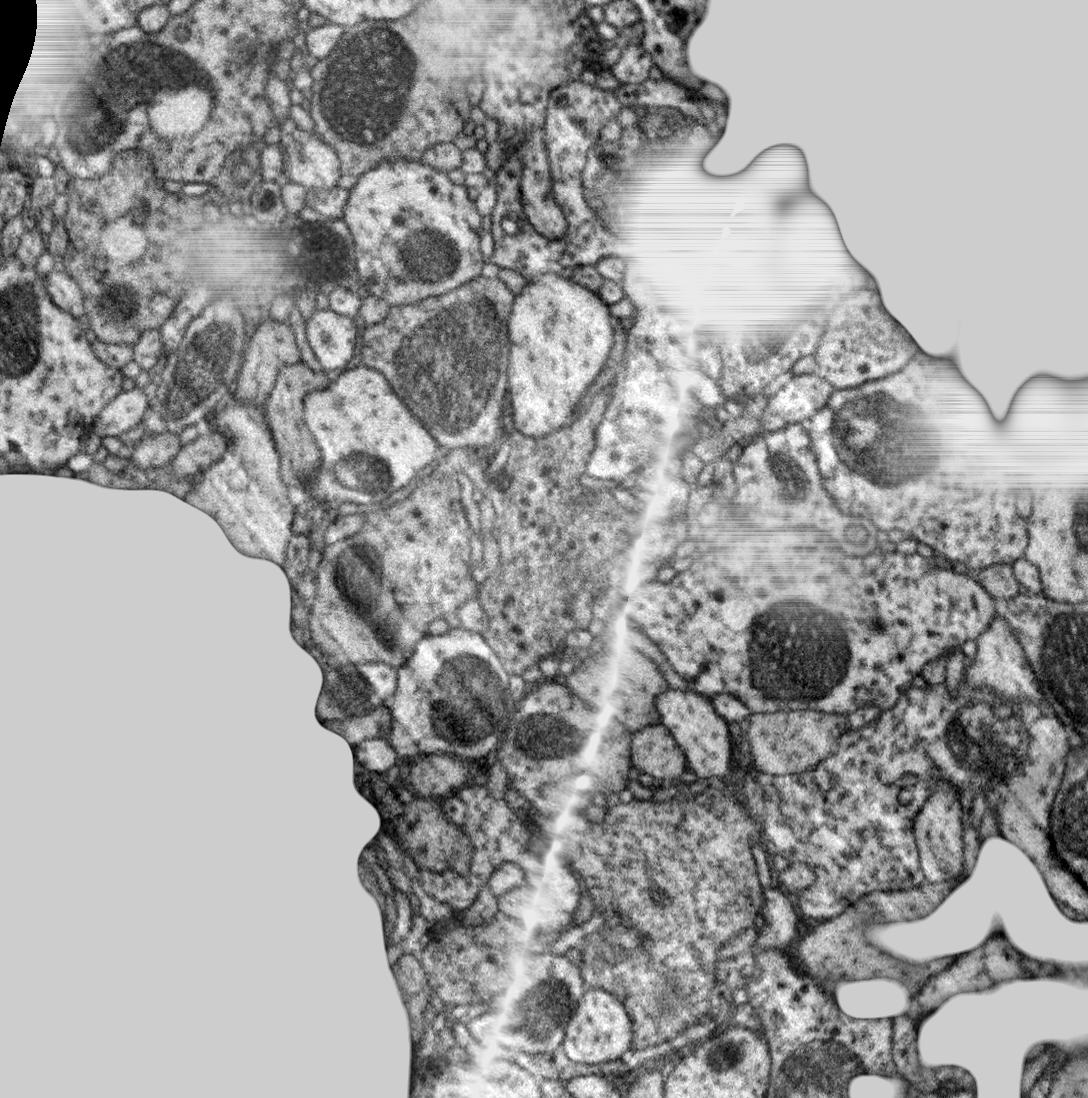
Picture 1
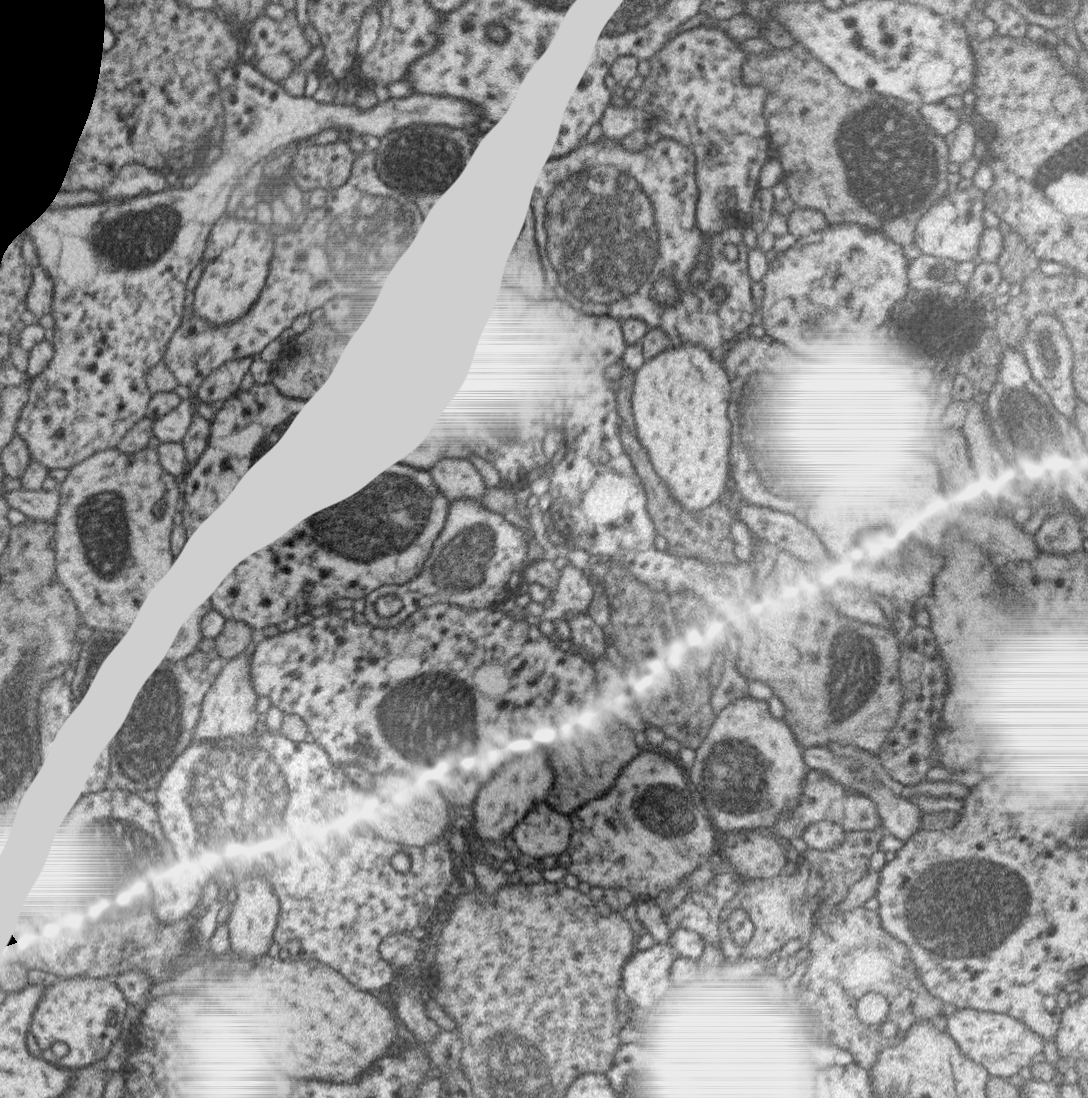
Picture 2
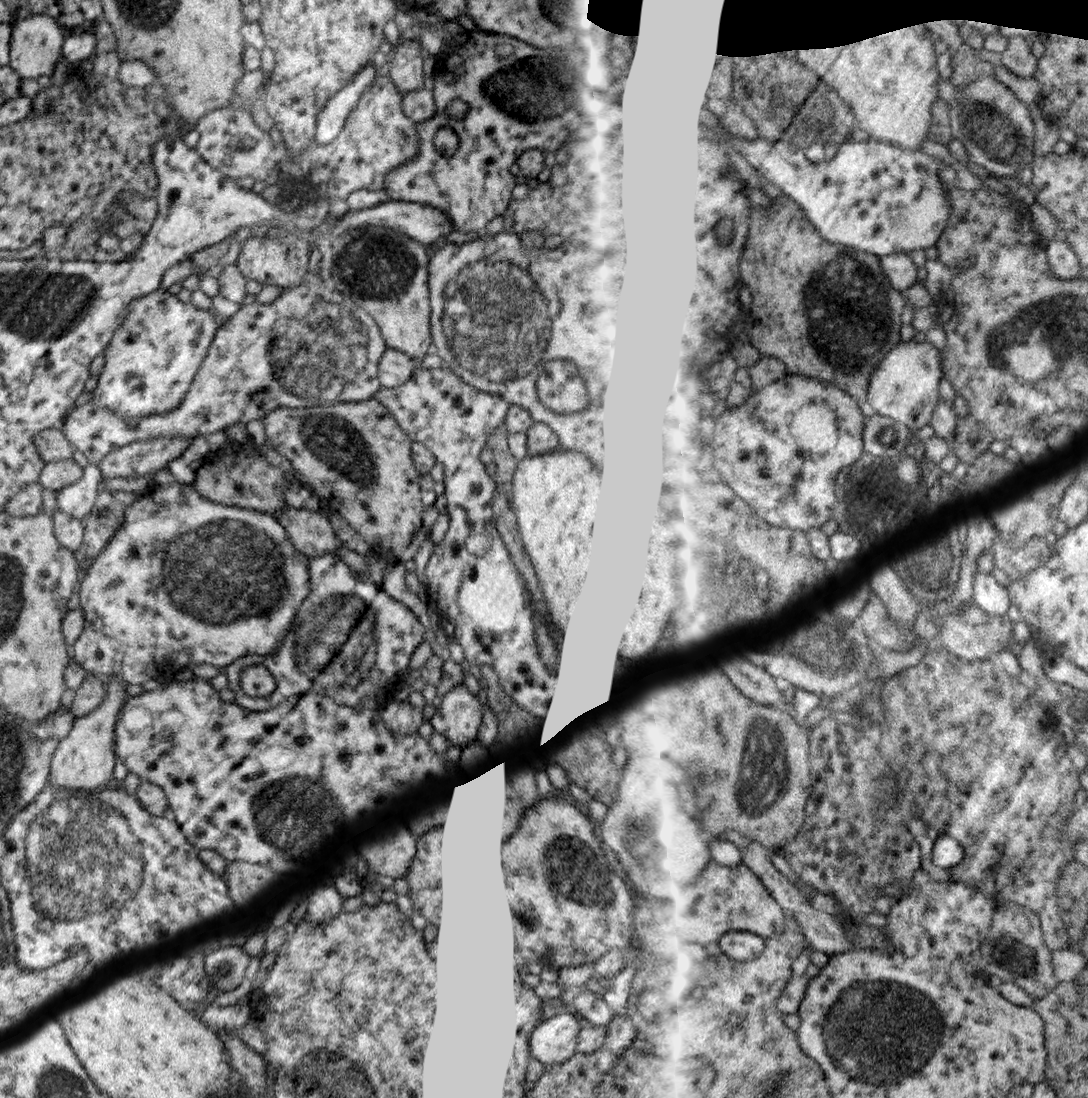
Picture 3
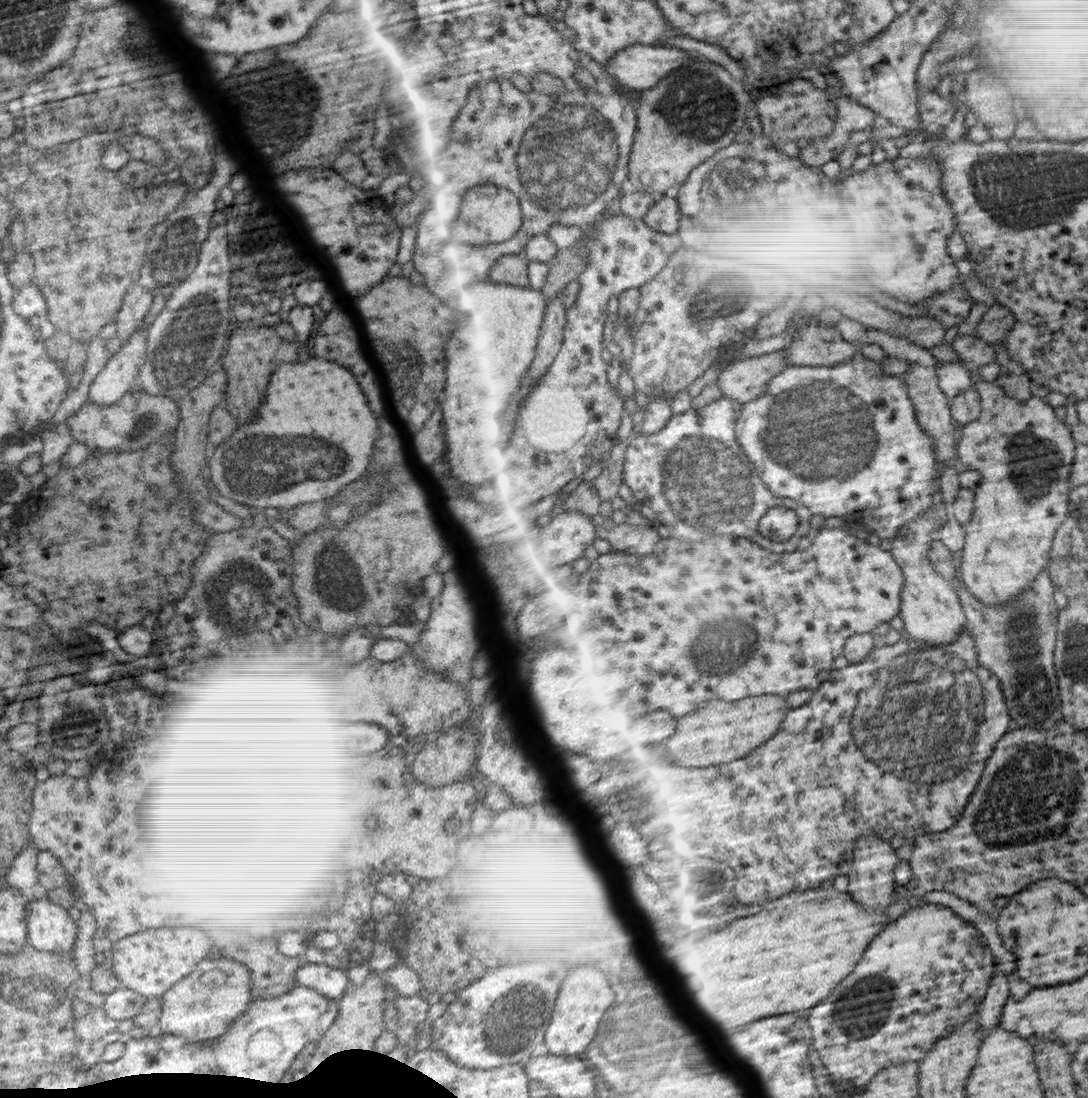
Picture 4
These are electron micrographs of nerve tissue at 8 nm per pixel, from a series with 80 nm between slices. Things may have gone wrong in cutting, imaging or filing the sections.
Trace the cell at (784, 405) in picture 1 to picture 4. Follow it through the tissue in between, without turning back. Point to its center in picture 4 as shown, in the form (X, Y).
(743, 379)

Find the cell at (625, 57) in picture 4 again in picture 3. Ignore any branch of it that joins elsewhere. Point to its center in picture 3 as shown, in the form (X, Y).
(425, 225)

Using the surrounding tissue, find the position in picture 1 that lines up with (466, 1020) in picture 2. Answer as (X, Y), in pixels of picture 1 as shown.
(721, 945)

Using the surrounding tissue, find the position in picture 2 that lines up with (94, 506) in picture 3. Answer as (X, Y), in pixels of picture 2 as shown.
(191, 429)

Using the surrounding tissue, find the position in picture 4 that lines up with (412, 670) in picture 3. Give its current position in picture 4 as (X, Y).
(629, 494)

